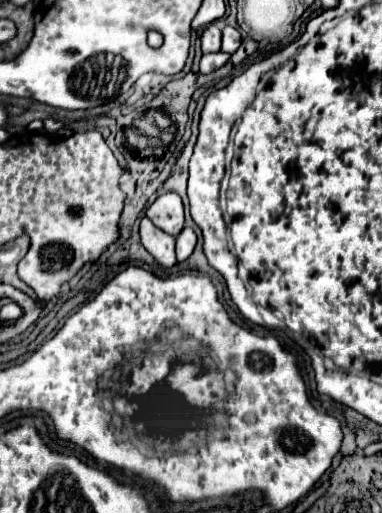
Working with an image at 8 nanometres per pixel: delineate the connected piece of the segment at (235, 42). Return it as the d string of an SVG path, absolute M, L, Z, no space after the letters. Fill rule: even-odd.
M226 26L222 30L222 52L228 52L228 54L234 54L242 44L242 36L236 28L232 26Z

